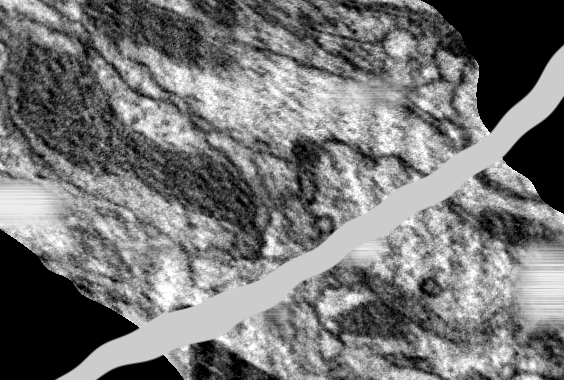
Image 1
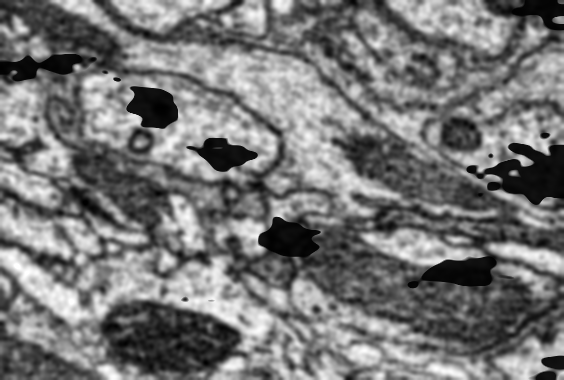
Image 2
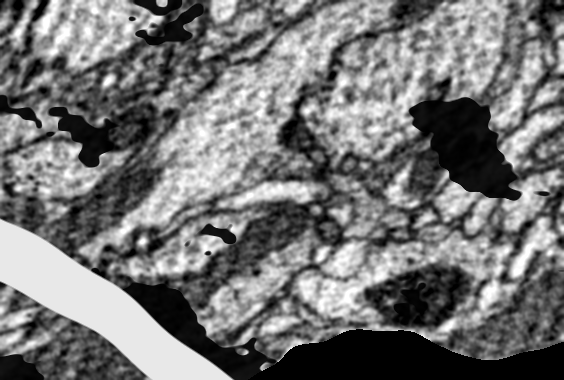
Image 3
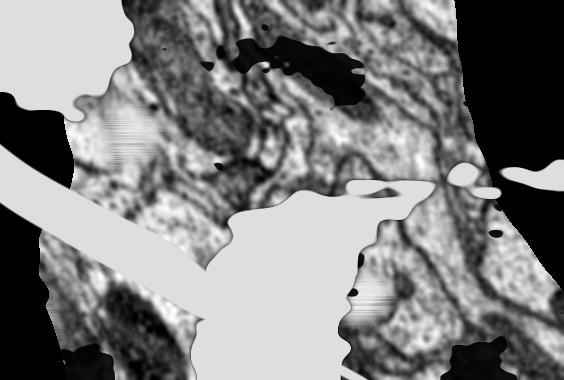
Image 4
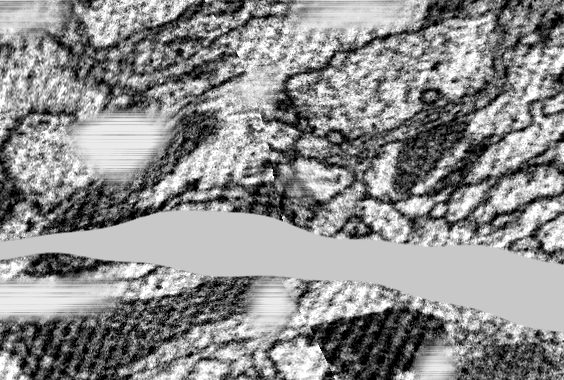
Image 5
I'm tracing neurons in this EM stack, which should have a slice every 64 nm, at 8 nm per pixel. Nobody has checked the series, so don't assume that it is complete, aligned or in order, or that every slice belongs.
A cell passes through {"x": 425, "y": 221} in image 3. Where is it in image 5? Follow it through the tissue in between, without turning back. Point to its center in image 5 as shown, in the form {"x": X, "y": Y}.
{"x": 416, "y": 207}

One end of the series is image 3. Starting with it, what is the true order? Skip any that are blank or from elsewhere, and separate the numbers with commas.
3, 1, 5, 2, 4

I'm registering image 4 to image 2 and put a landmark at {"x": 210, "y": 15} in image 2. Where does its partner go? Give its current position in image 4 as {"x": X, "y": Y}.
{"x": 479, "y": 225}

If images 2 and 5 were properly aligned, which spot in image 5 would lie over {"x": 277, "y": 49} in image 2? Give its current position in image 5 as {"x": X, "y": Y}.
{"x": 289, "y": 9}

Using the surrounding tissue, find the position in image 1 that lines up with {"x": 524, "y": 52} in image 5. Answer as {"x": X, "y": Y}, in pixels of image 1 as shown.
{"x": 511, "y": 330}

